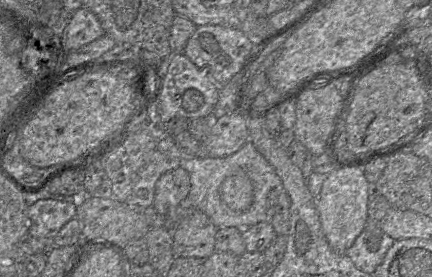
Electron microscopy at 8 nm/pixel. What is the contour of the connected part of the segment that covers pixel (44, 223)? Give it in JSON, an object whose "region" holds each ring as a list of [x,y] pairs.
{"region":[[[41,199],[28,207],[32,237],[53,239],[59,230],[77,214],[77,202]]]}

